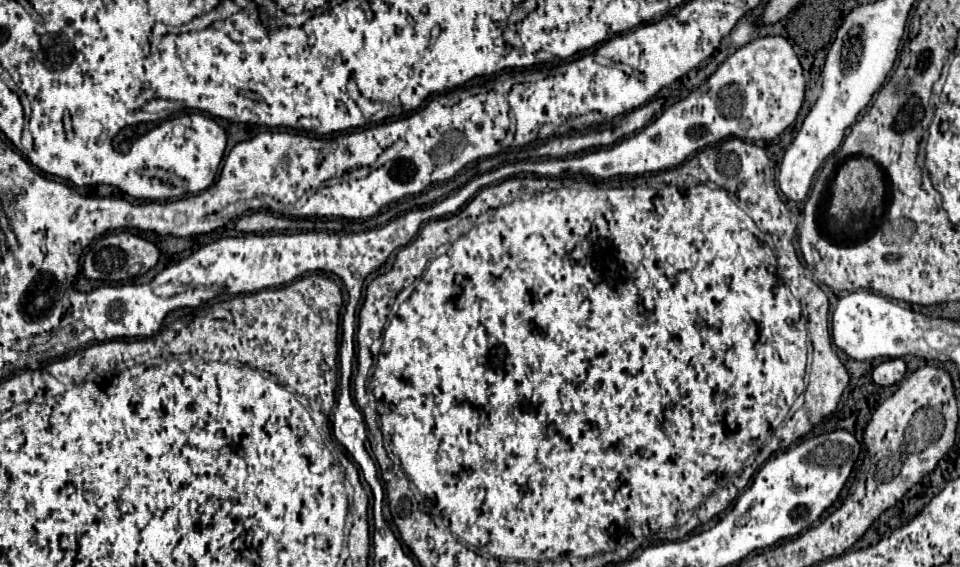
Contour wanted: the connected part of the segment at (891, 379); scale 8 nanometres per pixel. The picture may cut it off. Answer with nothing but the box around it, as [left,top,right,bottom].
[872,358,906,386]

